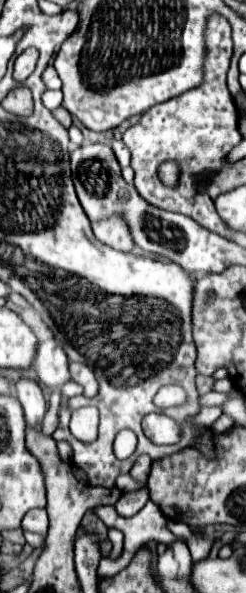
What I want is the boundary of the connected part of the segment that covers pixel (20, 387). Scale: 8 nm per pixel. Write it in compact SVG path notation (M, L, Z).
M22 379L16 383L16 395L24 407L24 415L26 415L26 425L36 429L46 413L46 401L42 397L42 389L38 387L38 383L30 381L30 379Z

